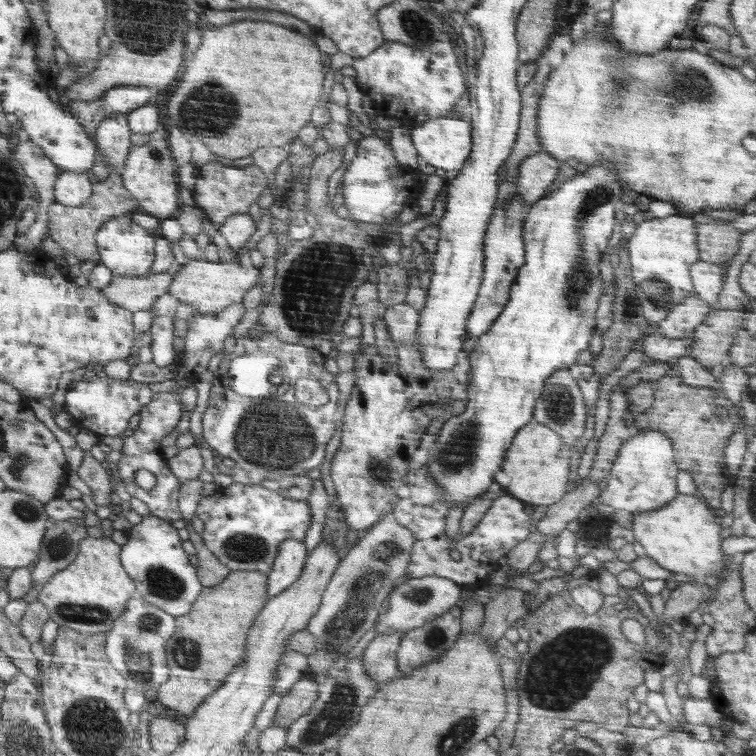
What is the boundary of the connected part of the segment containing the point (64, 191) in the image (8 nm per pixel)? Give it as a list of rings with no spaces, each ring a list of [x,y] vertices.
[[[62,170],[56,185],[57,201],[66,206],[80,209],[92,198],[95,185],[92,182],[90,171]]]

